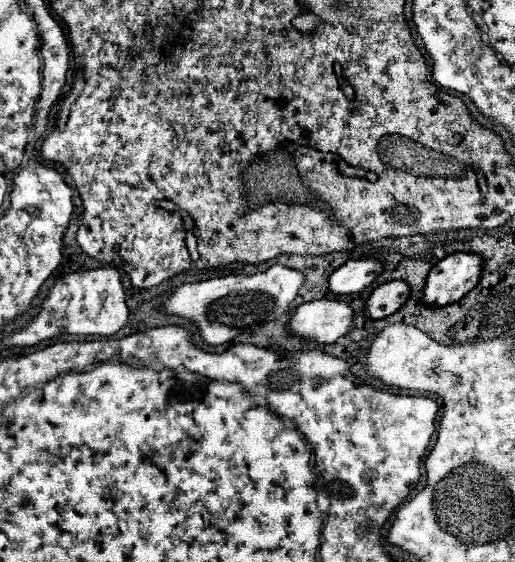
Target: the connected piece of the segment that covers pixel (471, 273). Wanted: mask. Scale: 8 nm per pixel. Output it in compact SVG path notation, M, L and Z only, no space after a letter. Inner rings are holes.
M452 253L444 257L428 273L422 303L430 307L444 307L462 299L472 291L482 273L482 259L470 253Z

